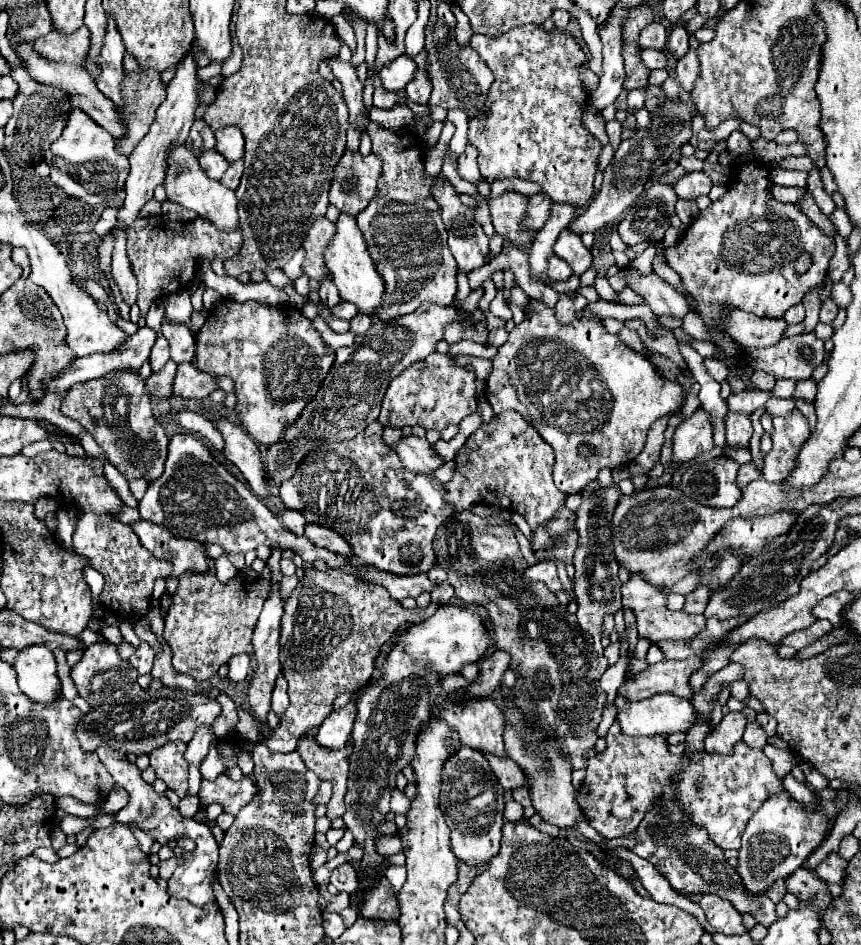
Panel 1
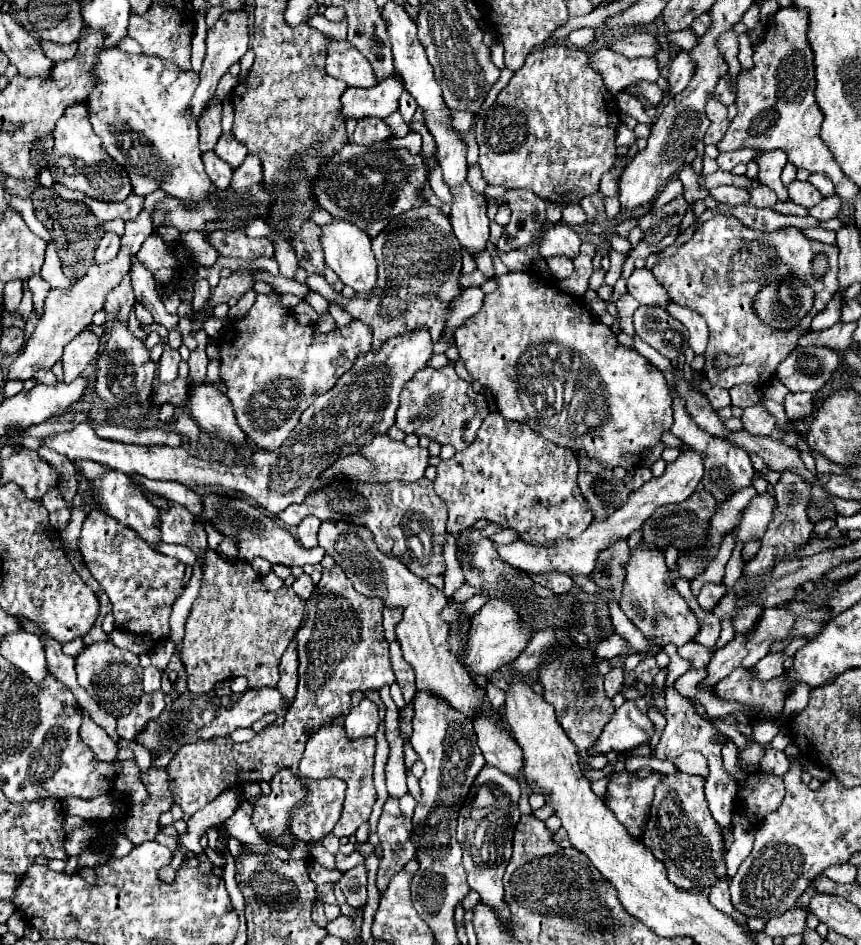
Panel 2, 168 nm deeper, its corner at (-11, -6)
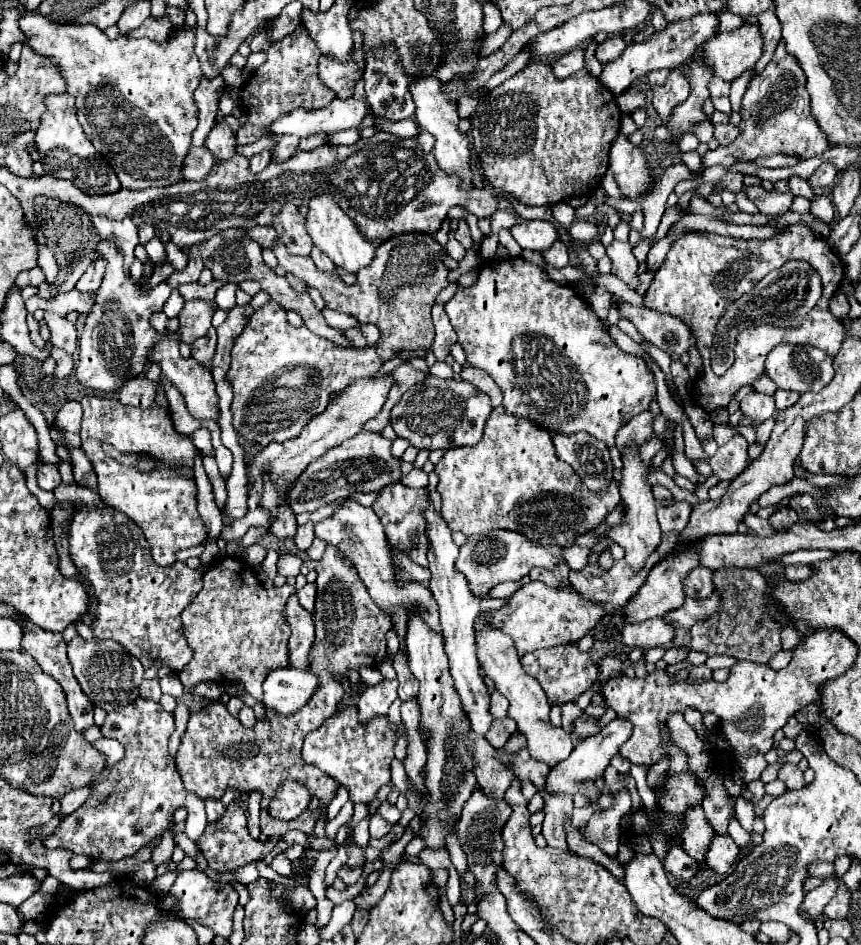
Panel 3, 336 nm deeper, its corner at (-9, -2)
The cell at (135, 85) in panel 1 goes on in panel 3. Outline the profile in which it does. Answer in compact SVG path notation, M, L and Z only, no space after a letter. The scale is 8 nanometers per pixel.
M20 10L20 30L26 36L26 44L38 54L50 60L50 66L66 80L66 92L76 98L78 122L92 146L108 158L122 188L144 190L152 186L170 186L180 182L182 162L190 150L190 138L198 124L198 106L194 102L194 90L202 78L198 56L194 52L196 34L184 28L166 42L154 42L150 38L116 38L108 40L106 34L92 24L58 24L38 10Z

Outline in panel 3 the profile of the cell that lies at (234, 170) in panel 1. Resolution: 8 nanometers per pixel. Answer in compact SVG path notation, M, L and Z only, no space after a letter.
M264 150L264 152L260 152L260 154L256 154L256 156L250 158L250 170L262 172L270 164L270 160L272 160L272 152Z

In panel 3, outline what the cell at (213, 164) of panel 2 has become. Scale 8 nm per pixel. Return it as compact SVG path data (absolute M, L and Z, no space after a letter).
M204 146L190 148L184 164L182 164L182 180L202 180L214 168L216 158Z

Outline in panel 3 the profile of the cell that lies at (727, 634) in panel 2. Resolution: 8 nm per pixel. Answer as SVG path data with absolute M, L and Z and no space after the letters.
M715 655L710 657L706 661L706 665L711 669L719 669L719 668L731 668L737 660L729 660L731 659L730 656L726 655Z

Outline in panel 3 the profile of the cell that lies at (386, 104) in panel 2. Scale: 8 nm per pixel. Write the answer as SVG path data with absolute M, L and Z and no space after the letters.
M336 98L330 106L320 110L292 110L290 114L284 114L270 126L270 132L274 136L292 134L298 138L342 132L356 128L366 116L366 110L368 106L356 98L348 98L346 102L340 102Z

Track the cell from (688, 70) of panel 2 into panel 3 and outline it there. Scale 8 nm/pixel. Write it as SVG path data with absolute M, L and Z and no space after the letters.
M672 70L664 86L654 86L652 90L652 106L656 108L658 116L662 118L662 124L666 126L672 110L682 104L690 94L690 84L688 80L680 74L680 70Z

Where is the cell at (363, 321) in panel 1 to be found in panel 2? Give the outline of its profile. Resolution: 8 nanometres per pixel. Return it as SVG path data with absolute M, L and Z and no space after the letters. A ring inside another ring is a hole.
M258 294L250 312L230 322L220 340L220 378L228 384L226 396L234 406L238 426L258 448L276 450L314 396L328 392L350 370L356 354L368 352L370 344L372 328L364 322L324 334L316 324L300 324L290 310L282 308L276 294ZM308 344L316 348L310 368L304 362Z

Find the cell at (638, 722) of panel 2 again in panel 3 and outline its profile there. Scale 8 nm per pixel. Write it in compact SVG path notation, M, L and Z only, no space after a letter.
M614 718L602 732L586 738L586 740L580 740L576 744L576 748L572 750L570 758L558 762L552 772L548 774L546 778L546 792L550 794L576 794L576 784L578 782L584 782L584 780L598 780L602 778L606 766L610 764L612 756L618 754L622 742L626 742L626 738L630 738L630 722L622 722L620 718Z

